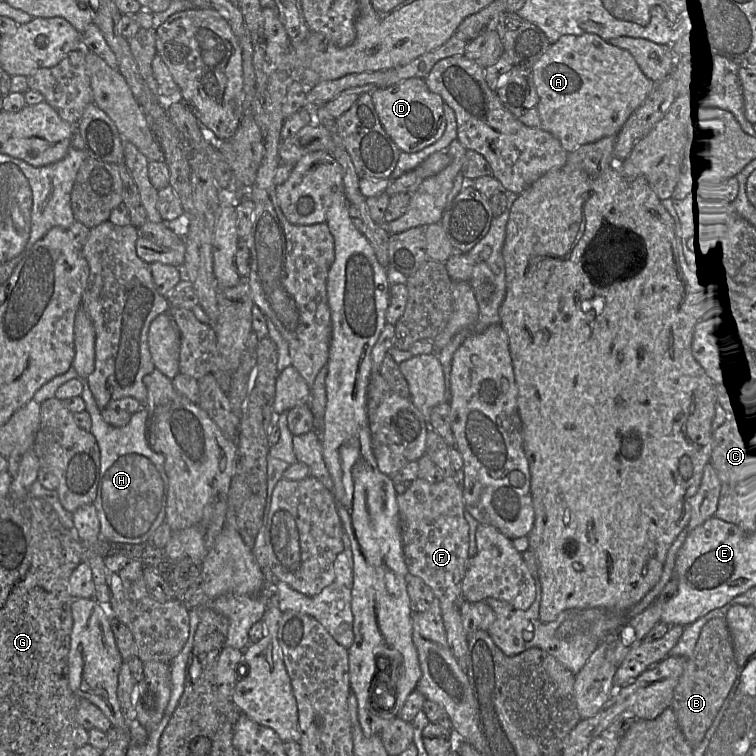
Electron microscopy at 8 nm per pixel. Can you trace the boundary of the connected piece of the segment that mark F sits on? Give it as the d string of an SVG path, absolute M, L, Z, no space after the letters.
M416 478L408 490L397 495L403 553L408 573L421 578L440 602L448 645L466 671L468 636L462 626L460 600L466 564L470 558L469 524L464 517L465 503L461 484L456 478L429 483Z

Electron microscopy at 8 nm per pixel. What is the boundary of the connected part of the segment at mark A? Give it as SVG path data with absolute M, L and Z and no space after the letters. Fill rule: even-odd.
M563 35L530 68L539 96L536 109L540 128L557 138L568 153L579 146L617 135L629 116L645 101L654 82L641 71L633 56L598 35Z

